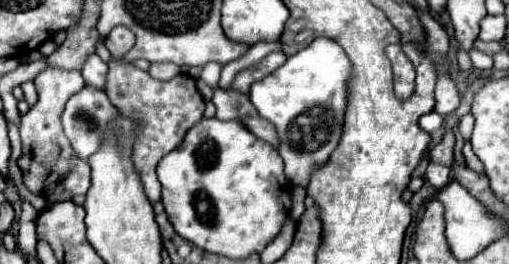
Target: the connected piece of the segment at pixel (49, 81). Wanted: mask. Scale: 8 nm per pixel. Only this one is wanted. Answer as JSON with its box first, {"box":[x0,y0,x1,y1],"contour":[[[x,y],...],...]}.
{"box":[18,68,84,196],"contour":[[[46,68],[34,78],[33,82],[36,86],[36,92],[38,92],[38,102],[34,108],[30,108],[28,114],[20,116],[22,118],[22,124],[20,124],[22,156],[18,160],[18,166],[22,170],[22,178],[24,178],[24,184],[28,186],[28,190],[32,190],[34,194],[40,194],[40,196],[48,196],[50,190],[56,184],[60,184],[70,172],[72,146],[70,146],[68,138],[64,136],[60,116],[62,116],[64,102],[72,94],[82,90],[84,78],[78,70]]]}

